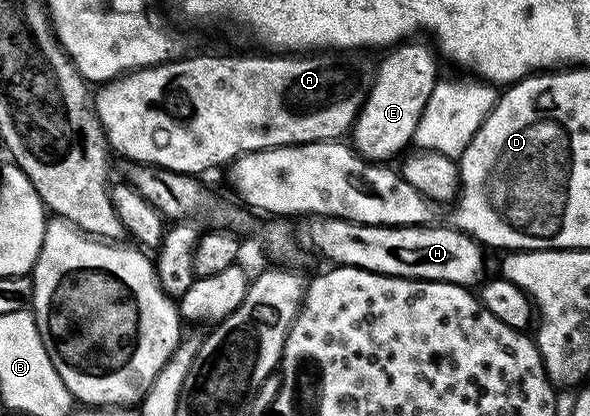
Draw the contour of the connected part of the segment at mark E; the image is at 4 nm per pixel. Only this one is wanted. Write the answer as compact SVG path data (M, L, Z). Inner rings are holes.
M418 41L403 42L389 52L390 63L377 68L374 86L362 105L362 112L354 121L352 146L367 161L373 160L377 156L374 154L385 147L400 151L406 142L414 139L424 105L434 91L434 84L440 79L440 75L434 72L434 59L429 49L422 43L414 42Z

